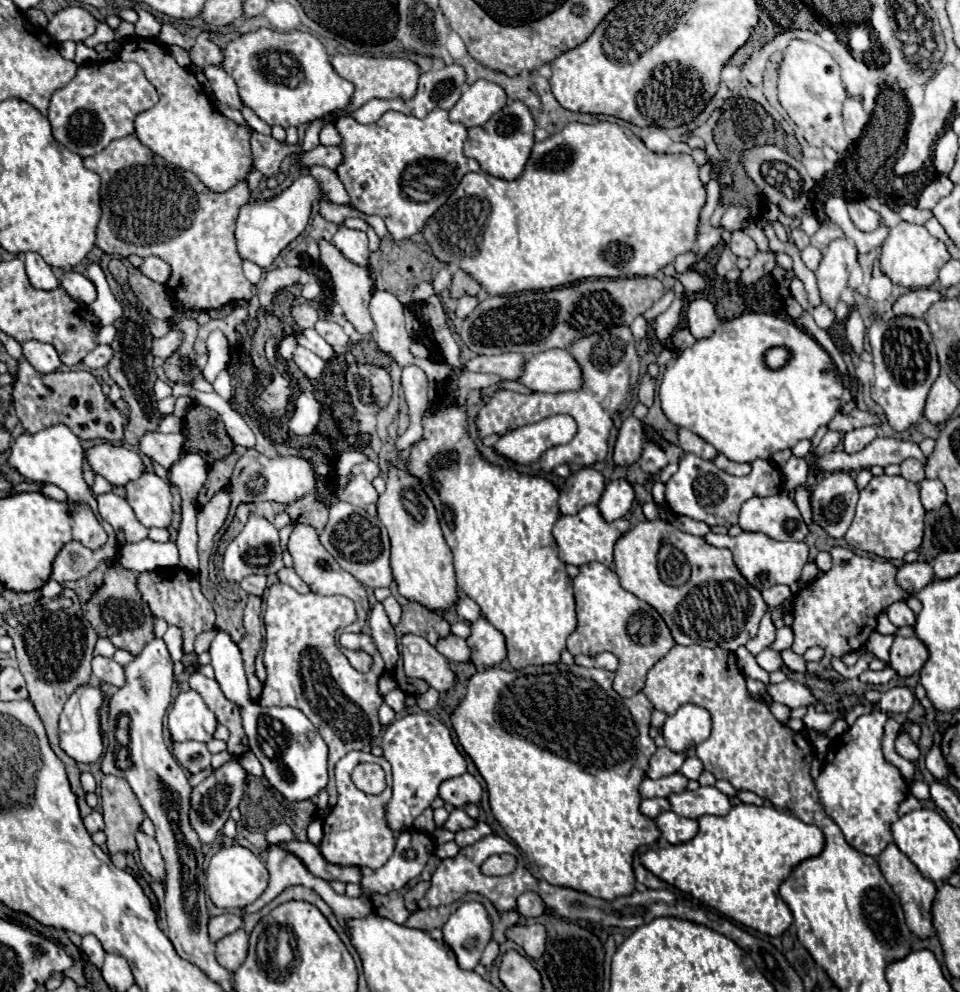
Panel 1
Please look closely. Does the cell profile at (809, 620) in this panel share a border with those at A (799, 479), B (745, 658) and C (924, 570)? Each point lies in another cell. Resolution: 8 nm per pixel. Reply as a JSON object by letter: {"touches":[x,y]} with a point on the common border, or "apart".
{"A":"apart","B":"apart","C":{"touches":[899,585]}}

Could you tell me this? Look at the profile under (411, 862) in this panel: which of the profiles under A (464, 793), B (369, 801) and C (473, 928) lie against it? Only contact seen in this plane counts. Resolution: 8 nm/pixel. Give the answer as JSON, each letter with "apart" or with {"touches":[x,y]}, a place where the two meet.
{"A":"apart","B":{"touches":[384,862]},"C":"apart"}

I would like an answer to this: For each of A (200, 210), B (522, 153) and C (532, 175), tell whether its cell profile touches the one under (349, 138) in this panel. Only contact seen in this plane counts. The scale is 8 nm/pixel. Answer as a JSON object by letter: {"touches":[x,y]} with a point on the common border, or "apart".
{"A":"apart","B":{"touches":[468,156]},"C":{"touches":[447,198]}}

